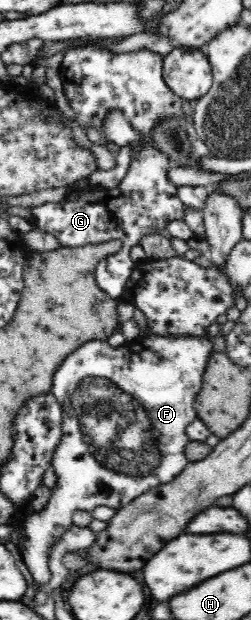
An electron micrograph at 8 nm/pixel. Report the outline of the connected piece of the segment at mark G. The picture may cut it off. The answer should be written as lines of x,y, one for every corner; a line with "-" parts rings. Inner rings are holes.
113,109
105,115
103,123
105,137
119,147
134,146
143,143
145,148
131,156
131,164
117,188
105,194
101,187
88,187
84,190
71,190
65,200
47,202
32,208
32,218
43,232
49,232
57,238
61,246
85,246
98,244
109,240
120,240
122,250
104,259
96,268
95,279
97,286
113,298
125,295
125,284
131,276
135,263
130,259
133,246
147,233
164,230
170,220
181,219
186,206
178,199
175,185
171,185
167,171
171,167
170,161
151,142
140,136
133,129
131,122
125,118
119,109
-
150,142
150,144
148,144
-
117,222
121,224
117,224

